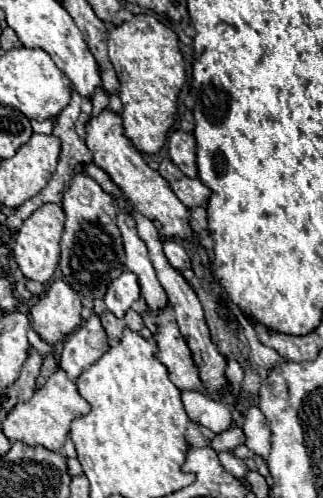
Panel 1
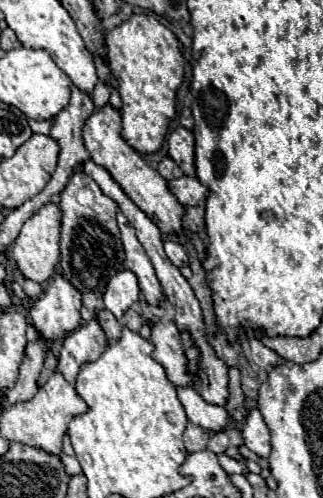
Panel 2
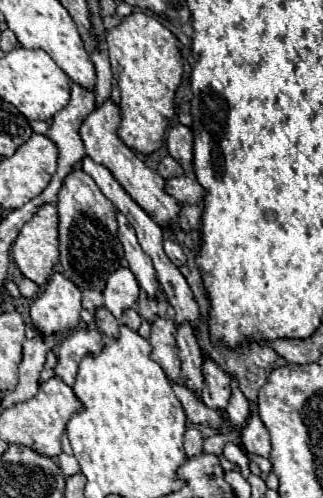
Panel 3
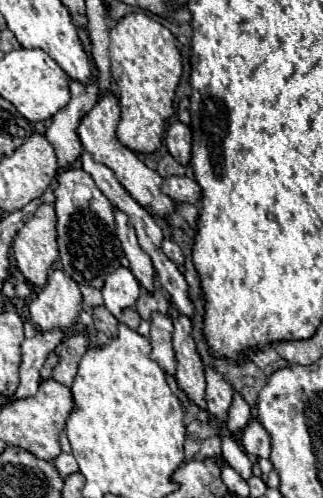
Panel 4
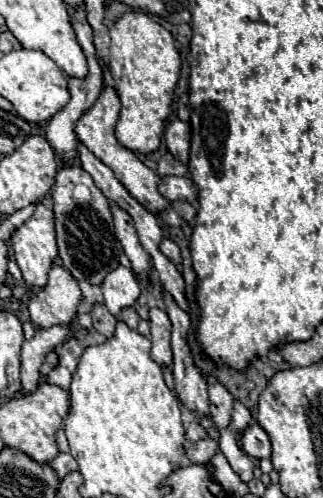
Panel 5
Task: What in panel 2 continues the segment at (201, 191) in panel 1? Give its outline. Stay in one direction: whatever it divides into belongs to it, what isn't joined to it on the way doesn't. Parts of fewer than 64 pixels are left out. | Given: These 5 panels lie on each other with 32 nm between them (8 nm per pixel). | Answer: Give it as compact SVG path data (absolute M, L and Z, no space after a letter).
M180 176L168 182L168 190L176 196L176 200L184 206L204 204L208 190L192 176Z

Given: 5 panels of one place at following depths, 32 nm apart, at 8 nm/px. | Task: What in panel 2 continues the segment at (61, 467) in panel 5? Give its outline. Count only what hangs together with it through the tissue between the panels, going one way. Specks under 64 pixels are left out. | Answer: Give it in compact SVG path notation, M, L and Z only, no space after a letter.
M60 454L60 460L62 460L64 470L66 470L66 474L68 474L68 476L74 476L74 474L80 474L80 472L82 472L82 468L80 468L80 464L78 464L78 460L76 460L74 456Z

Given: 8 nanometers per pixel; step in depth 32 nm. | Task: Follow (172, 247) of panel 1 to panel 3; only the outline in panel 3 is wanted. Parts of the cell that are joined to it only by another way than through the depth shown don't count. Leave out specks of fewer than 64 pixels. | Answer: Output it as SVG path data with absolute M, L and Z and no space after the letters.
M164 240L164 252L166 252L166 256L168 256L176 266L182 266L182 264L186 262L186 256L184 256L182 248L180 248L176 242L172 242L172 240Z

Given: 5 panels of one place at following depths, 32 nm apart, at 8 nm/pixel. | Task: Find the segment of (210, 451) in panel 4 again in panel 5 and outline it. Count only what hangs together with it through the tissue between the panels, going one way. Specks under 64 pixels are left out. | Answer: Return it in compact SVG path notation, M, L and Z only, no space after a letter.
M206 438L206 440L198 440L186 454L190 464L206 464L210 456L214 456L216 452L218 452L218 442L214 442L212 438Z

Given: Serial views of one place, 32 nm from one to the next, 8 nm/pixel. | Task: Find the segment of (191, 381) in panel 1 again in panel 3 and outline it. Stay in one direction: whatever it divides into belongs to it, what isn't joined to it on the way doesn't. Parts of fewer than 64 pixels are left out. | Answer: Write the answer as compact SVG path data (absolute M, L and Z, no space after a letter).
M156 316L152 322L152 334L150 334L150 344L152 344L152 360L156 360L168 378L174 382L182 384L180 380L180 360L178 360L178 350L174 346L174 334L176 334L176 324L174 320L166 320Z

